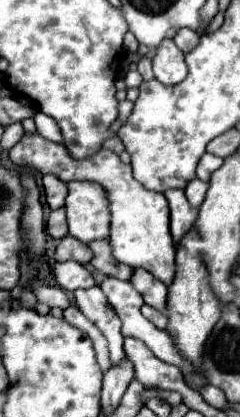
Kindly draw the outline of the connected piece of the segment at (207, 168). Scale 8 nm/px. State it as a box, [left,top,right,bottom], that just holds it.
[197,154,223,182]

